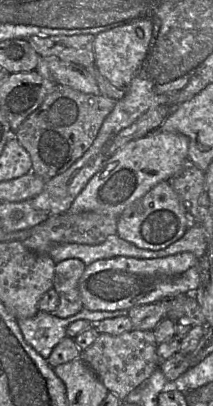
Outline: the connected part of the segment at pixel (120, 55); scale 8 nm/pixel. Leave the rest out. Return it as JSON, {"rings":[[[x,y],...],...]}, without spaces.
{"rings":[[[142,20],[95,35],[93,50],[97,71],[114,86],[126,88],[145,60],[152,33],[153,23]]]}

